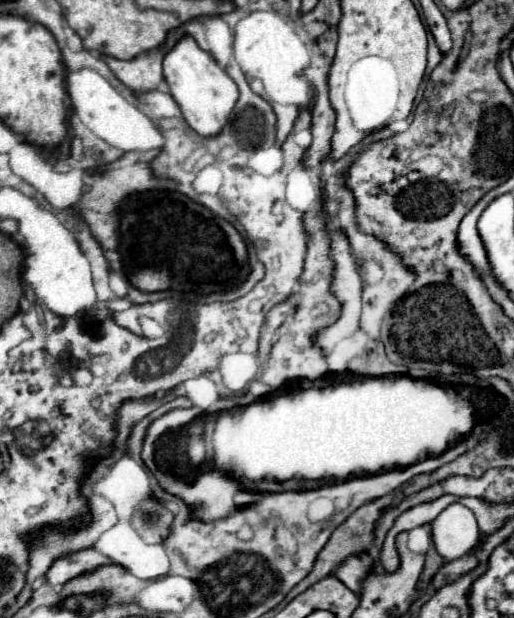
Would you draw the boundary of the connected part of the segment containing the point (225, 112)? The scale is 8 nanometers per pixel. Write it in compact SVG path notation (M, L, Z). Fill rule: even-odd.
M185 34L165 56L163 56L163 76L169 86L171 96L179 104L187 124L201 136L215 136L227 124L231 110L239 98L235 82L227 72L213 60L211 54L199 48L199 44Z

